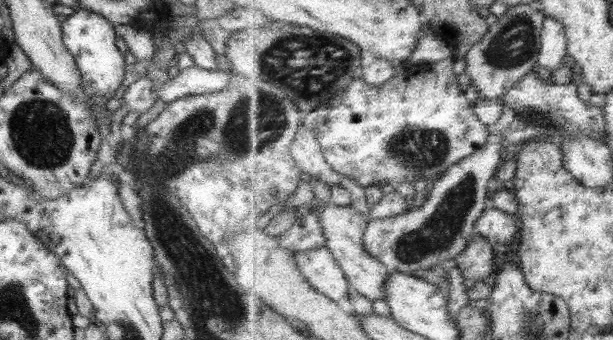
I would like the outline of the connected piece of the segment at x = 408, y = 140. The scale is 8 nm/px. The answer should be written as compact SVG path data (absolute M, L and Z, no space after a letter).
M446 58L437 62L437 64L430 64L430 70L421 70L418 74L413 74L405 79L399 75L395 76L387 84L381 86L367 85L362 79L357 79L351 82L339 96L333 105L331 112L328 114L326 121L319 125L319 128L315 130L316 137L322 146L322 151L325 160L331 164L331 166L343 176L356 180L362 187L380 186L380 184L390 184L395 188L401 182L409 182L414 184L417 178L423 178L427 182L428 187L433 183L434 179L438 179L440 176L444 176L448 168L451 168L457 162L462 161L464 158L470 157L476 150L483 148L486 142L490 138L490 127L483 122L474 111L474 104L469 102L457 82L457 74L453 72L453 64L455 64L455 58Z

